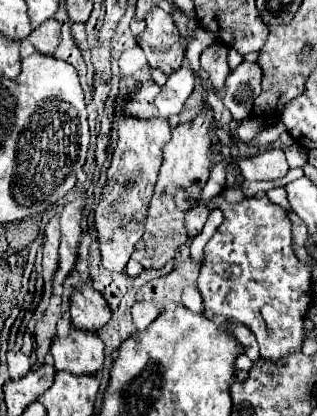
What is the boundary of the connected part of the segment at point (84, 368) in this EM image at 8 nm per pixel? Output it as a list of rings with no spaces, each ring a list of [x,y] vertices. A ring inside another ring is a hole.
[[[72,327],[68,337],[54,337],[50,353],[56,371],[68,371],[72,375],[98,375],[102,371],[104,343],[96,333]]]

